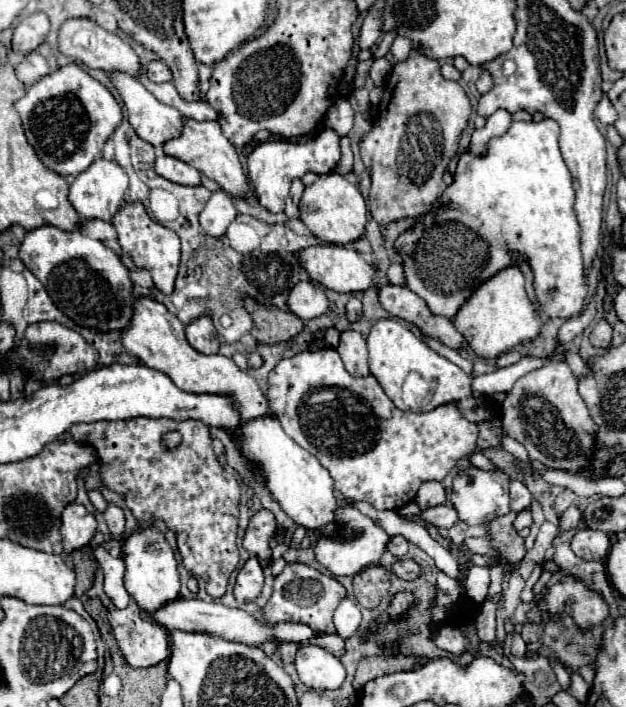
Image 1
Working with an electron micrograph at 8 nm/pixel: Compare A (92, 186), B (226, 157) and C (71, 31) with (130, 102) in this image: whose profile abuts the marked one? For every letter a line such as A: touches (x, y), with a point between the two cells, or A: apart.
A: apart
B: touches (174, 137)
C: touches (123, 71)

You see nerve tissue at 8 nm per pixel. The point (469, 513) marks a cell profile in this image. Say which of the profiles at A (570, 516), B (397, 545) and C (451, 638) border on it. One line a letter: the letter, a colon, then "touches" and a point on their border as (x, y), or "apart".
A: apart
B: apart
C: apart

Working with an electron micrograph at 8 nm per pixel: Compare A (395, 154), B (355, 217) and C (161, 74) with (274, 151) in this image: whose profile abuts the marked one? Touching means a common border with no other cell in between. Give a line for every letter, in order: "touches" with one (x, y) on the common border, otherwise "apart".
A: apart
B: touches (326, 173)
C: apart

